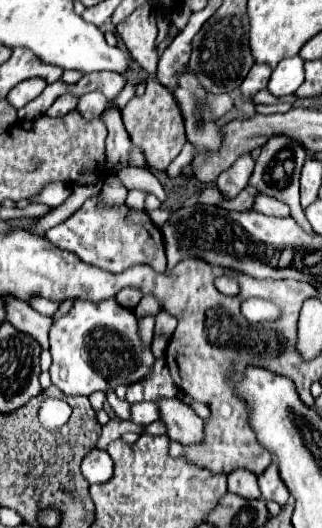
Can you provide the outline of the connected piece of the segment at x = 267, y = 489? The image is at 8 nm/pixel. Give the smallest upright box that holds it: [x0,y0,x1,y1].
[259,464,289,506]

